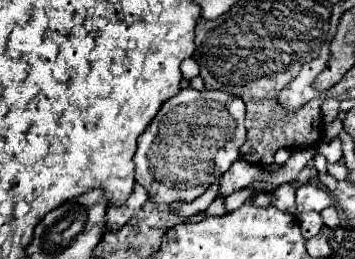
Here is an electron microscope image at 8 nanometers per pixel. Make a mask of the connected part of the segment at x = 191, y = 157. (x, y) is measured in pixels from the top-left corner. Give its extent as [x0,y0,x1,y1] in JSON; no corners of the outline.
[134,89,246,203]

